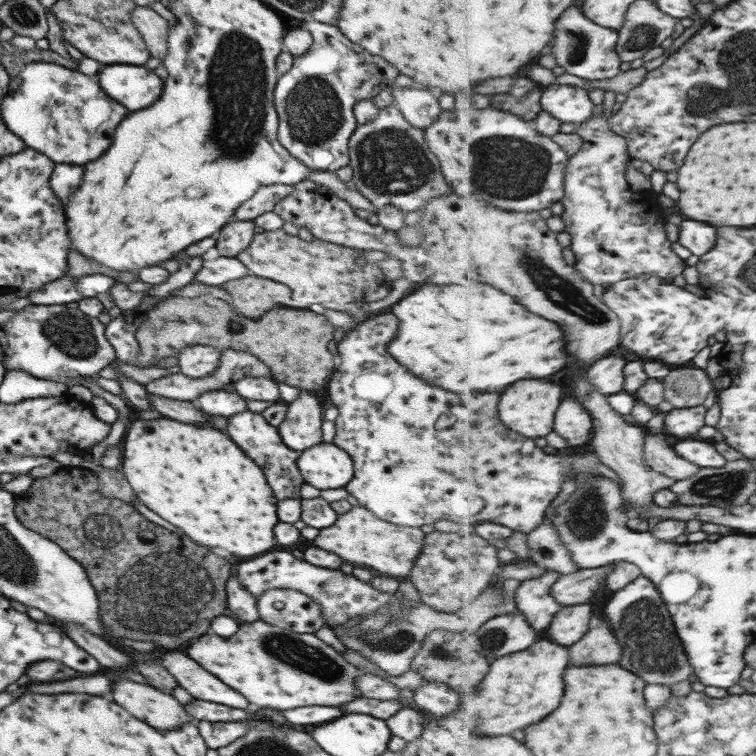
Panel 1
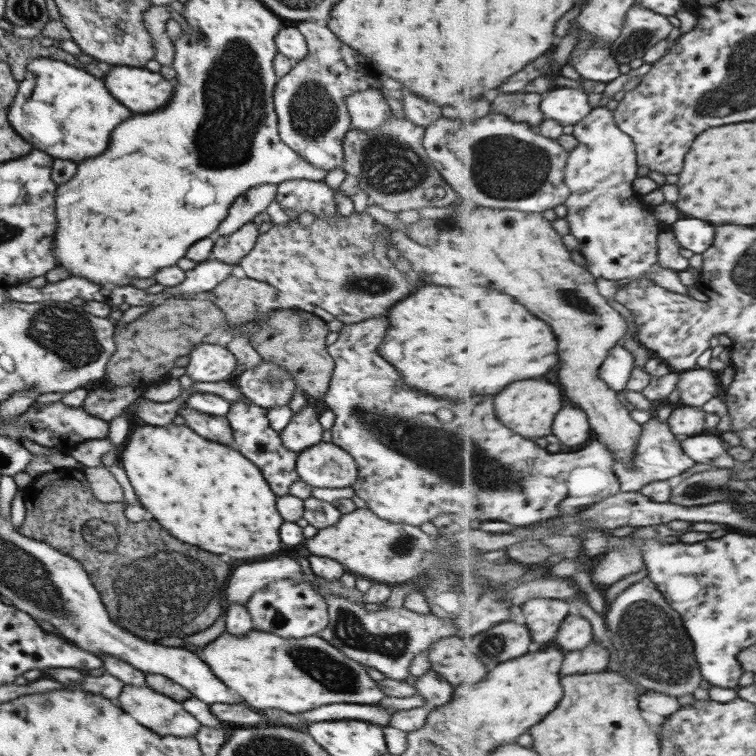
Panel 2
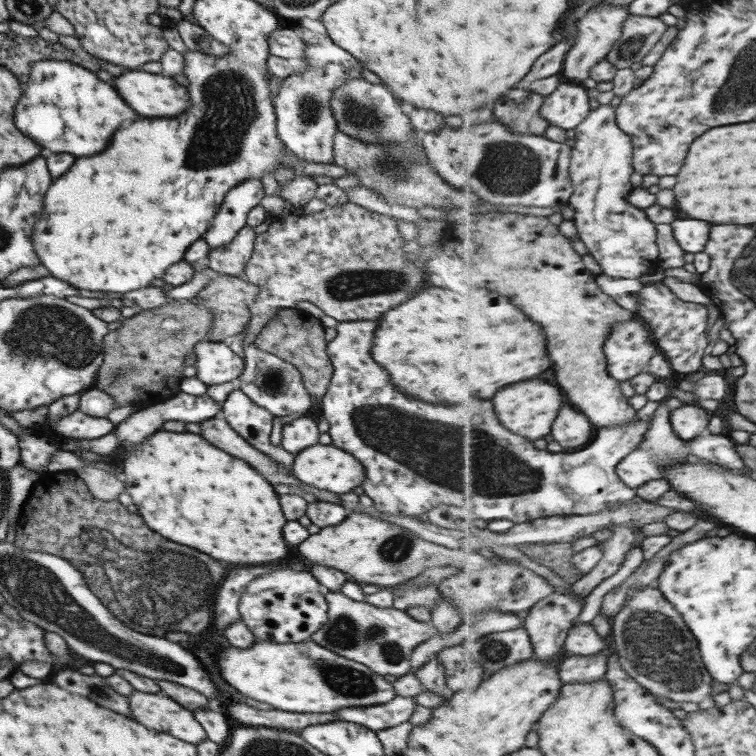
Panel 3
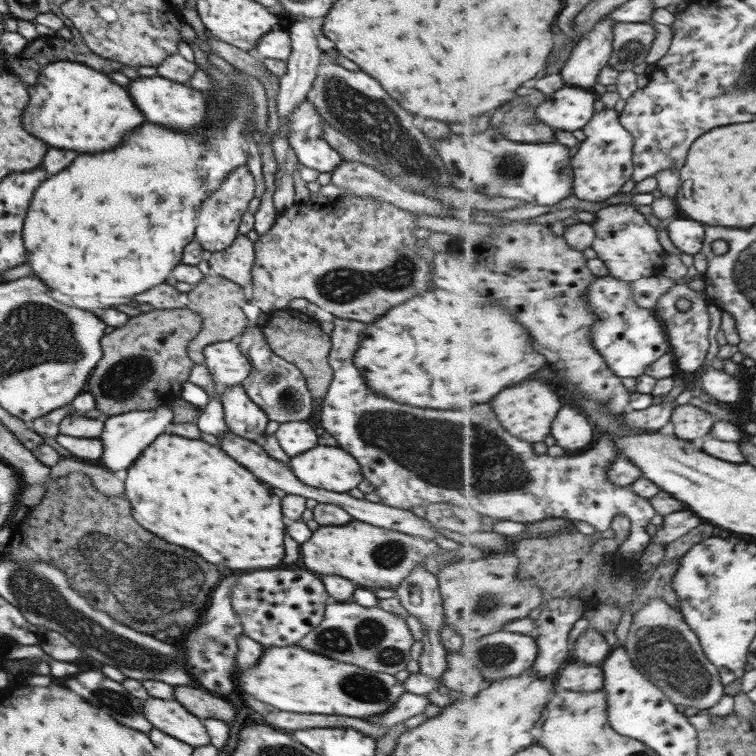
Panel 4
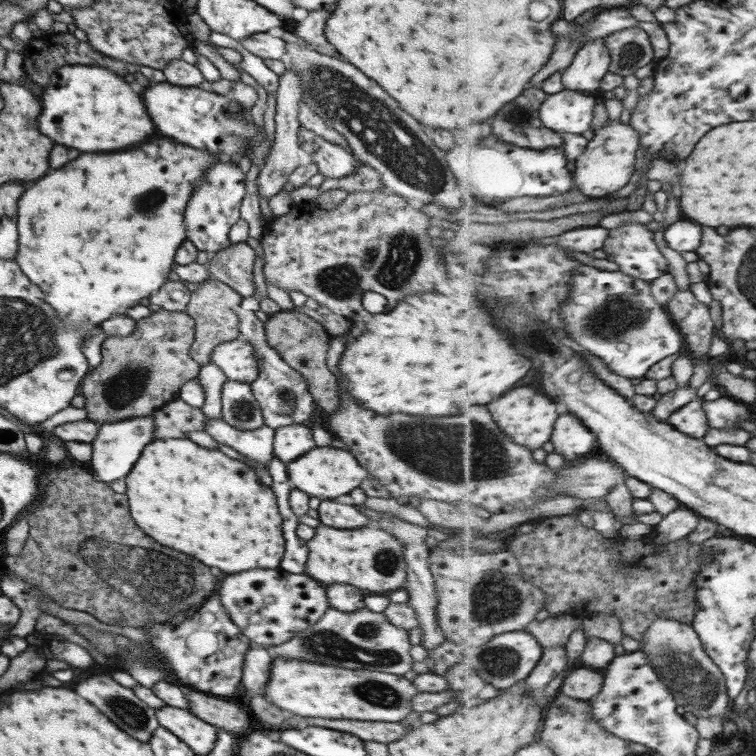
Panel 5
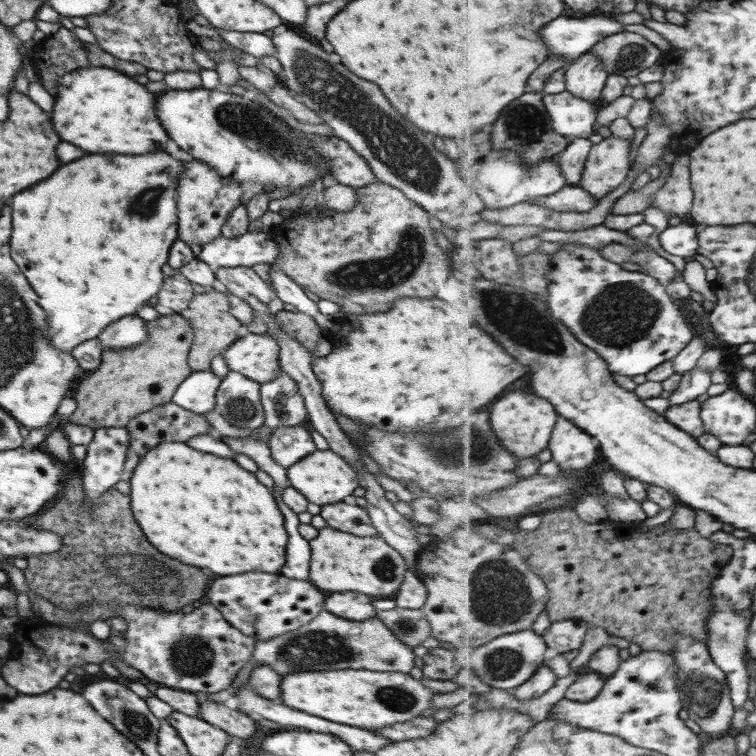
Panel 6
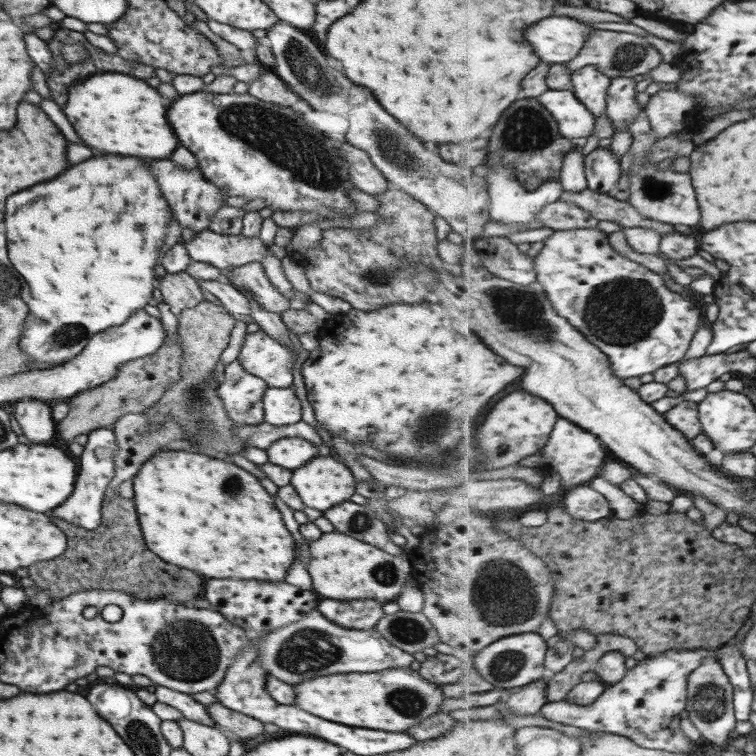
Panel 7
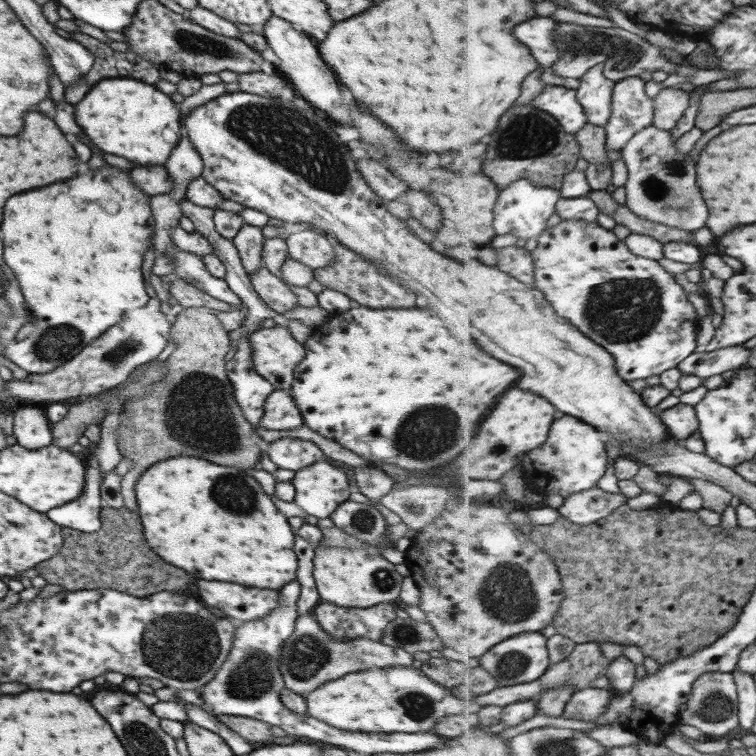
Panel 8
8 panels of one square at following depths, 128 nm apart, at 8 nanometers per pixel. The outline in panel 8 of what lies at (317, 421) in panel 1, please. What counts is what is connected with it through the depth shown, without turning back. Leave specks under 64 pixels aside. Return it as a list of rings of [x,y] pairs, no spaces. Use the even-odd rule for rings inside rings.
[[[280,438],[265,446],[269,459],[277,468],[302,470],[302,468],[324,460],[324,454],[317,444],[296,438]]]

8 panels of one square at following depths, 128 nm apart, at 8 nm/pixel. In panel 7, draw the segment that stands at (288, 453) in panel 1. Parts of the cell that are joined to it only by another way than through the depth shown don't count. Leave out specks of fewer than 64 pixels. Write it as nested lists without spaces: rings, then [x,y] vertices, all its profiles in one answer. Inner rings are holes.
[[[236,360],[226,365],[218,397],[236,426],[258,425],[264,423],[263,397],[268,388],[264,380],[246,372]]]

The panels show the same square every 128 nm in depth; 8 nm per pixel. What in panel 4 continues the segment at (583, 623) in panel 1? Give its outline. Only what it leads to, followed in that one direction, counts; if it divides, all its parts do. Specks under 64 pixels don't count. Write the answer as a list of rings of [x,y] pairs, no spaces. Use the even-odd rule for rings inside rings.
[[[590,627],[576,641],[574,658],[590,665],[603,664],[614,649],[612,644],[608,644],[608,640],[606,640],[603,632]]]

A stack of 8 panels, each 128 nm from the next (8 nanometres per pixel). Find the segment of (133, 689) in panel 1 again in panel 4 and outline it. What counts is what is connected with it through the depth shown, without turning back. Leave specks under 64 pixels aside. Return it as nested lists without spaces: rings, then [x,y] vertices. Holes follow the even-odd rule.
[[[150,697],[143,701],[143,713],[154,727],[193,747],[210,743],[203,721],[184,708],[176,699]]]

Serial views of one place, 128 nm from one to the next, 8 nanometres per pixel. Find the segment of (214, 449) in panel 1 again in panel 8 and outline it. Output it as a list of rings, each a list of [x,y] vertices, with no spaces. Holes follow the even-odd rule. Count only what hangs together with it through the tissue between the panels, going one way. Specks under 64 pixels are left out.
[[[178,456],[178,458],[170,458],[170,460],[162,460],[152,464],[152,468],[145,470],[138,478],[135,484],[136,498],[138,498],[138,514],[142,518],[144,524],[144,536],[150,544],[150,548],[164,558],[166,562],[184,568],[186,572],[194,572],[198,578],[204,580],[220,580],[220,582],[240,582],[244,586],[256,586],[256,588],[272,588],[279,591],[285,586],[286,582],[296,578],[296,554],[294,554],[294,532],[288,526],[288,518],[284,514],[280,514],[276,510],[276,506],[272,504],[270,496],[260,488],[260,484],[248,476],[246,472],[238,470],[238,468],[222,468],[218,464],[210,464],[208,460],[200,460],[200,458],[192,458],[192,456]]]

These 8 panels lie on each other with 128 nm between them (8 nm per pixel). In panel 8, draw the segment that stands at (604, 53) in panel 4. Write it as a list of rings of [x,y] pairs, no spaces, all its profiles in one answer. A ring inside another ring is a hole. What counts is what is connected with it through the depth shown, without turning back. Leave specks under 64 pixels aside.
[[[605,64],[592,67],[582,78],[578,89],[580,102],[586,107],[589,120],[596,126],[607,126],[614,116],[617,81],[605,75]]]

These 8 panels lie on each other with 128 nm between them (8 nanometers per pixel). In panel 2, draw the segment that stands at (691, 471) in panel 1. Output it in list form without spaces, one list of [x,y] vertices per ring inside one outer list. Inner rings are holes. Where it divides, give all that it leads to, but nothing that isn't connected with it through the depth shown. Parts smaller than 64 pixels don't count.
[[[654,417],[644,426],[643,439],[640,440],[639,450],[635,454],[633,462],[617,462],[615,464],[615,471],[619,475],[624,493],[641,491],[650,483],[670,480],[670,478],[680,476],[696,466],[696,460],[684,452],[683,442],[672,431],[668,421],[665,424]]]

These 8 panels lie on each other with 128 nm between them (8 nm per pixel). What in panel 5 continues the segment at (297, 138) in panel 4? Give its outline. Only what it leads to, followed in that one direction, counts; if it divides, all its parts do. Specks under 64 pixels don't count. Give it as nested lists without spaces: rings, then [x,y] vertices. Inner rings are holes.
[[[299,127],[299,141],[302,150],[306,152],[308,160],[316,164],[319,173],[332,178],[342,178],[351,175],[360,164],[351,150],[328,142],[322,136],[306,127]]]

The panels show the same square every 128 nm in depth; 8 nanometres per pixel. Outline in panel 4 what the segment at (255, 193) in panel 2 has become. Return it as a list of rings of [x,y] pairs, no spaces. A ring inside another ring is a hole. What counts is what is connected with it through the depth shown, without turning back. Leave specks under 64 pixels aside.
[[[248,167],[235,168],[202,204],[197,212],[197,225],[194,241],[199,242],[204,250],[214,253],[226,250],[239,235],[241,216],[248,210],[248,205],[256,197],[257,186],[254,175]]]

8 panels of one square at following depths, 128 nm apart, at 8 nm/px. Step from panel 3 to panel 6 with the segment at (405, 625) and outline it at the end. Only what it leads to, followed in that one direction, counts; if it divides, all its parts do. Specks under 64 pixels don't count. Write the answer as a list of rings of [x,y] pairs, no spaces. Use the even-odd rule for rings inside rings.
[[[322,610],[308,624],[287,632],[282,637],[256,642],[252,658],[244,668],[240,668],[230,687],[214,694],[204,693],[201,698],[217,703],[234,698],[240,688],[248,682],[251,670],[260,663],[272,667],[280,676],[288,672],[296,672],[296,670],[340,670],[340,668],[342,670],[364,668],[364,670],[374,670],[374,672],[409,674],[414,668],[415,654],[392,633],[377,615],[363,621],[351,621]],[[298,656],[308,656],[308,658],[298,658]],[[308,660],[310,664],[316,664],[318,668],[308,668]]]

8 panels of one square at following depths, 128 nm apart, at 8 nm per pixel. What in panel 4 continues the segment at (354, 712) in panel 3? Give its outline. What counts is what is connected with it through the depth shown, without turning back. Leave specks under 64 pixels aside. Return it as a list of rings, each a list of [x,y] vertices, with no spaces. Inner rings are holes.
[[[404,693],[398,700],[384,713],[378,716],[370,716],[366,718],[372,724],[381,724],[385,728],[390,729],[394,724],[407,721],[409,718],[418,716],[424,712],[424,709],[430,706],[431,702],[427,695],[416,695],[412,693]]]

